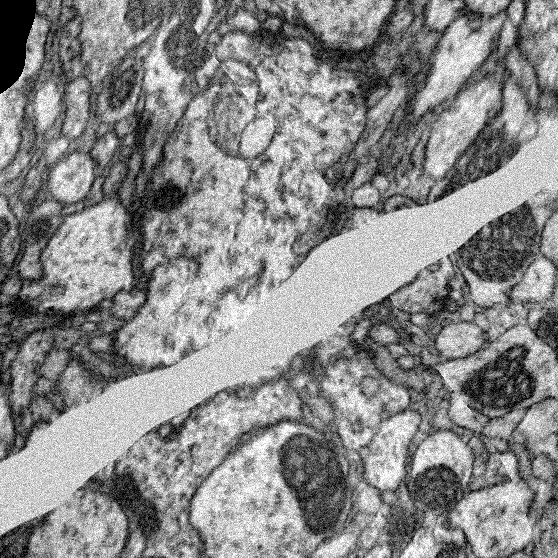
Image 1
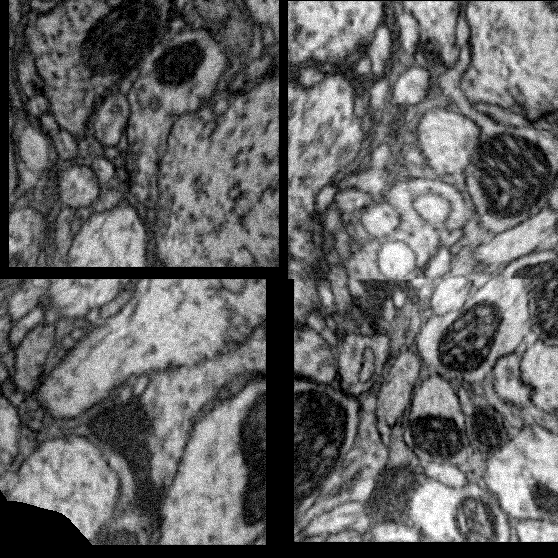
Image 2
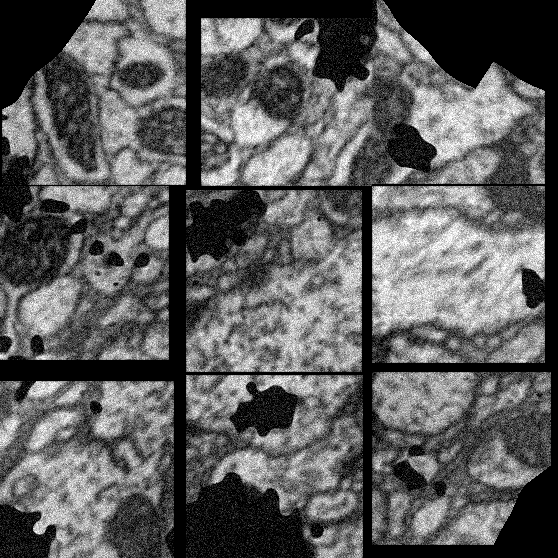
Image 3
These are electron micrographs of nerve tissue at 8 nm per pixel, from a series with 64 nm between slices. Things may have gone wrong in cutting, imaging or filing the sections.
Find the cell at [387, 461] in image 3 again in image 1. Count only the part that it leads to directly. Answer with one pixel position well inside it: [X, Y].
[106, 150]

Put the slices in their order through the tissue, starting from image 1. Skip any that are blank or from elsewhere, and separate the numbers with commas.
1, 2, 3

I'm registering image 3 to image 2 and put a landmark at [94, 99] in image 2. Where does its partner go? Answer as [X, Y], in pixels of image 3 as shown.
[331, 531]

